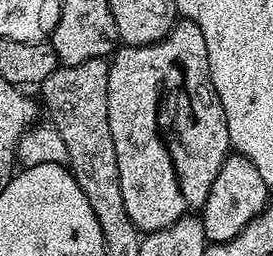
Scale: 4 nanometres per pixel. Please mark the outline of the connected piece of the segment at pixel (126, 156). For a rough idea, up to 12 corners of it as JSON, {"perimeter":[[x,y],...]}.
{"perimeter":[[201,27],[116,49],[107,102],[125,211],[190,210],[232,152]]}

